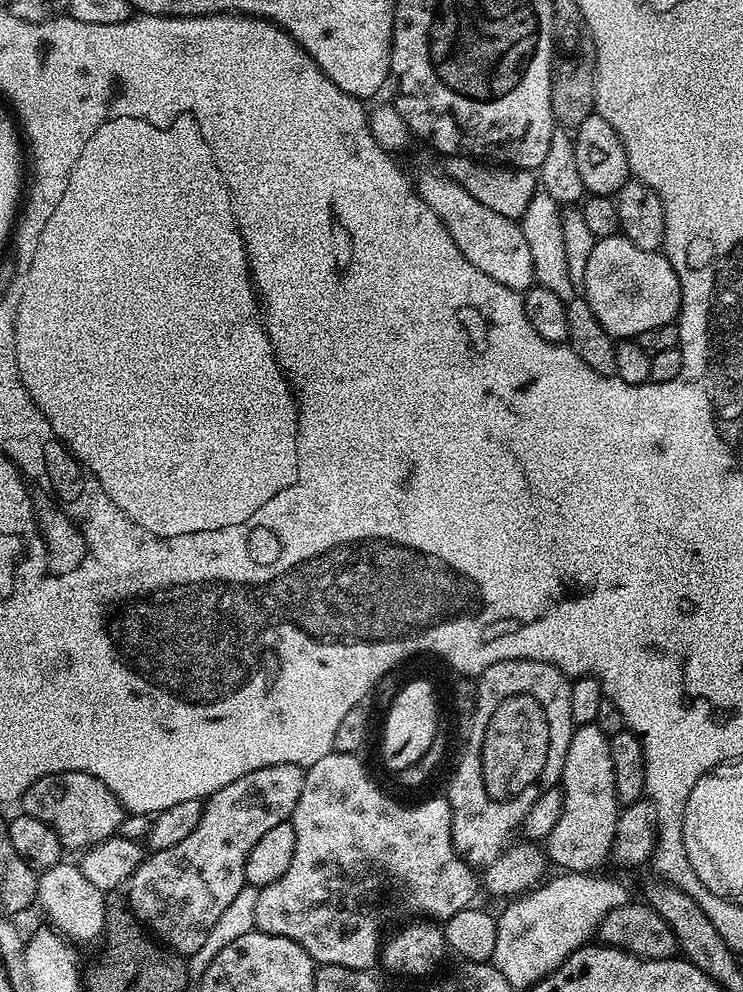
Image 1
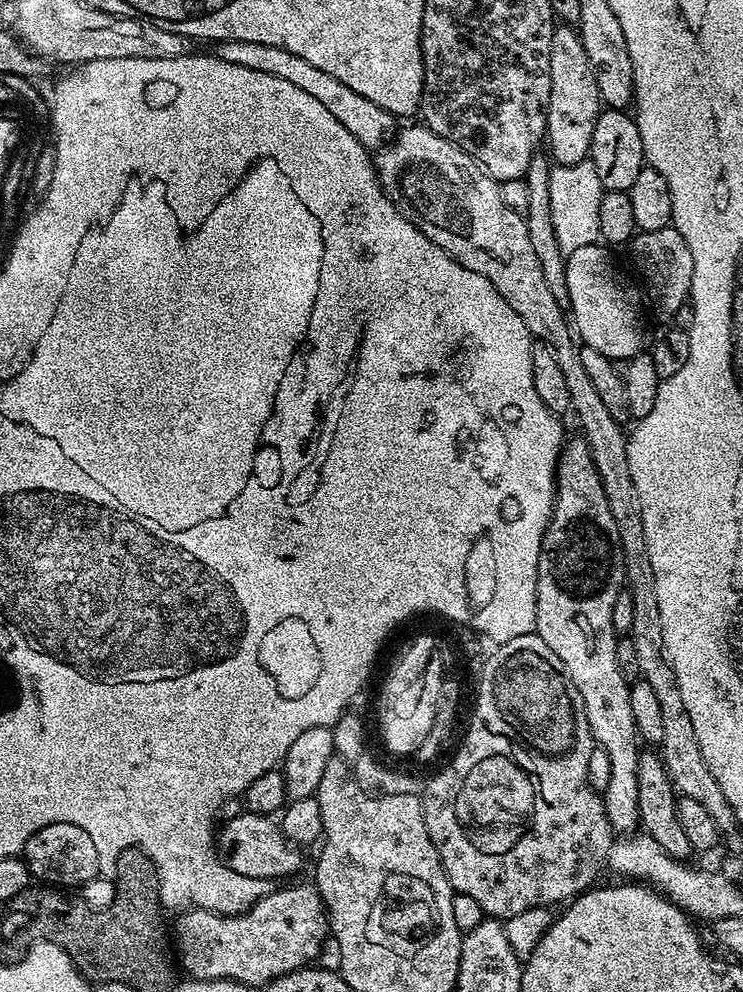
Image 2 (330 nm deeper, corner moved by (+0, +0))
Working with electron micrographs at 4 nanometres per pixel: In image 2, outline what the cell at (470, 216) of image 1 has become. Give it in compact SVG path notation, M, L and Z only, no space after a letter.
M221 40L215 45L214 54L219 60L225 60L234 66L262 70L262 74L274 74L274 78L286 78L286 82L294 82L298 90L306 90L306 94L318 98L318 102L322 102L322 106L326 106L326 110L330 110L330 114L334 114L334 118L338 118L338 122L342 122L342 126L346 126L346 130L350 130L350 134L354 134L354 138L358 138L358 142L362 142L369 150L379 149L393 135L397 127L397 117L382 110L382 106L370 102L370 98L362 98L362 94L354 94L350 86L318 70L318 66L314 66L311 62L298 58L298 54L290 54L290 50L282 50L282 46L262 46L262 42Z

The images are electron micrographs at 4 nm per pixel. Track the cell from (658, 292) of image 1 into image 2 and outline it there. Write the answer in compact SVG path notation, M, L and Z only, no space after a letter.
M593 242L578 246L578 250L567 253L566 266L567 307L574 332L589 348L606 354L614 362L627 362L639 356L644 348L644 316L640 313L642 296L628 285L628 280L616 269L607 247Z

